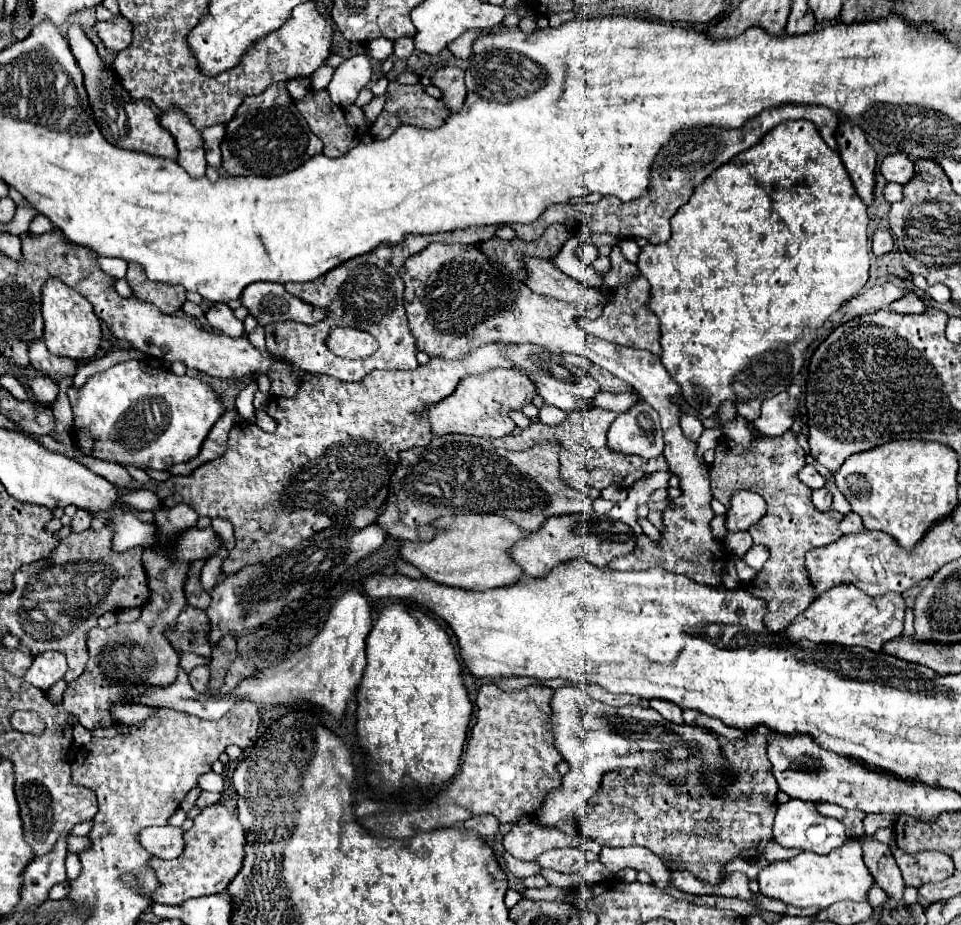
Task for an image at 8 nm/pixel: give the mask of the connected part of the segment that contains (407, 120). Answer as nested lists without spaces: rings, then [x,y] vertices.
[[[389,82],[387,92],[393,92],[393,96],[385,102],[385,108],[377,116],[375,124],[369,126],[373,138],[387,138],[395,132],[395,128],[399,128],[399,120],[401,124],[431,128],[439,126],[449,114],[445,102],[431,98],[423,84],[405,86],[399,82]]]

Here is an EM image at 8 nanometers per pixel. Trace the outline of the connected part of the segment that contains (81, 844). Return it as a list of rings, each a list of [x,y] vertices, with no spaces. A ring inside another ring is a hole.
[[[69,836],[69,852],[81,852],[81,850],[85,850],[87,846],[91,844],[91,840],[87,838],[87,836]]]

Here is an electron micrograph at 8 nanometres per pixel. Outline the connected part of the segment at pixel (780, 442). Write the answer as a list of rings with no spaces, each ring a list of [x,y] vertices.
[[[789,430],[779,438],[757,438],[749,450],[735,446],[735,442],[727,438],[719,438],[715,460],[709,466],[713,496],[727,508],[737,490],[757,492],[767,502],[767,514],[747,532],[753,542],[763,544],[769,550],[769,560],[747,584],[747,590],[767,602],[769,610],[765,626],[771,632],[785,630],[785,626],[789,626],[797,614],[803,614],[815,600],[815,586],[809,582],[809,574],[805,570],[805,554],[815,546],[829,544],[843,536],[839,524],[845,516],[835,510],[815,510],[811,504],[811,490],[797,478],[797,472],[805,464],[805,450],[797,444],[795,434]]]

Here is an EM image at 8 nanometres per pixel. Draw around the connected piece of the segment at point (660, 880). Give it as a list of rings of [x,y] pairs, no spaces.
[[[631,846],[631,848],[603,848],[601,862],[609,870],[623,870],[623,868],[637,868],[645,870],[657,886],[667,886],[671,872],[665,864],[647,848]]]

